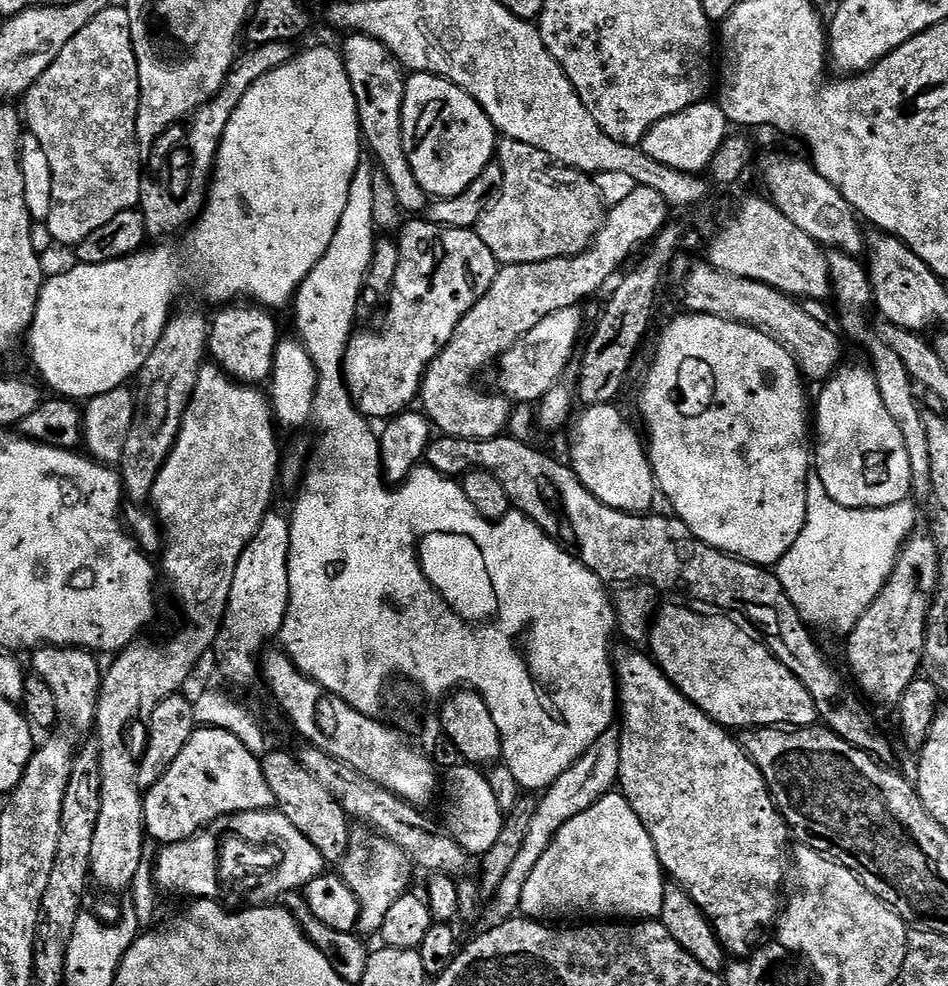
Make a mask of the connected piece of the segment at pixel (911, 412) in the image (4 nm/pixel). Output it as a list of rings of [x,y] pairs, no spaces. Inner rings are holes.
[[[839,250],[827,253],[828,277],[832,283],[832,296],[837,300],[844,312],[843,335],[861,344],[868,351],[867,359],[876,385],[878,394],[882,394],[882,406],[886,406],[886,414],[894,418],[894,426],[902,433],[902,442],[906,442],[906,455],[910,458],[910,474],[912,475],[912,492],[915,495],[932,496],[932,483],[930,482],[930,438],[926,434],[926,422],[922,422],[922,404],[918,399],[918,388],[912,379],[912,375],[906,370],[906,364],[886,342],[882,342],[876,335],[873,325],[868,325],[868,320],[860,311],[872,304],[872,283],[868,277],[867,267],[857,257]],[[872,359],[872,360],[871,360]],[[917,392],[917,396],[916,396]]]

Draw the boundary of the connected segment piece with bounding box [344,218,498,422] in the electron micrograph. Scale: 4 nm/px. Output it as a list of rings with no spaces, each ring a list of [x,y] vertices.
[[[412,218],[412,220],[403,225],[398,232],[398,243],[400,245],[400,261],[398,262],[398,274],[394,278],[394,286],[392,293],[387,298],[386,307],[383,309],[384,321],[380,324],[377,332],[360,332],[353,331],[352,337],[348,340],[348,349],[344,355],[344,381],[348,387],[348,392],[352,396],[352,401],[356,403],[356,408],[360,411],[361,416],[367,416],[373,421],[387,421],[389,418],[396,416],[409,407],[411,400],[415,401],[420,395],[420,381],[424,379],[425,372],[434,362],[434,358],[438,358],[445,351],[444,347],[449,347],[454,338],[454,330],[458,330],[458,322],[462,322],[462,318],[466,318],[466,314],[474,306],[474,302],[478,302],[478,298],[482,298],[482,294],[486,294],[486,290],[490,290],[490,286],[494,282],[498,271],[498,261],[494,258],[494,254],[490,254],[490,249],[486,247],[486,242],[482,242],[482,238],[478,238],[475,230],[470,228],[444,228],[441,224],[432,224],[426,218]]]

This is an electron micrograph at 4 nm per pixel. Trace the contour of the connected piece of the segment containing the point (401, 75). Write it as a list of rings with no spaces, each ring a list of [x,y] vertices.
[[[354,32],[345,35],[343,39],[342,55],[346,74],[350,78],[350,90],[354,90],[363,143],[366,145],[367,151],[369,148],[376,155],[375,163],[390,178],[401,213],[423,213],[430,203],[430,197],[422,190],[422,186],[418,186],[418,182],[410,170],[402,134],[404,95],[408,85],[406,69],[394,59],[390,50],[386,50],[386,46],[382,42],[378,42],[378,38],[370,38],[370,34]]]

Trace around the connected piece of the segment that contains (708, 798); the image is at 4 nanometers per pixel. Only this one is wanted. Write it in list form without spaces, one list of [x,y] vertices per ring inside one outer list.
[[[636,646],[617,647],[614,652],[614,671],[616,673],[616,690],[618,693],[618,731],[620,734],[620,778],[618,781],[619,791],[630,802],[634,814],[646,826],[646,834],[654,842],[654,850],[660,859],[660,867],[670,877],[671,883],[677,884],[706,914],[706,918],[712,923],[712,928],[716,931],[716,939],[724,945],[725,953],[731,954],[736,958],[744,958],[753,950],[761,947],[765,939],[764,931],[771,929],[777,923],[778,913],[782,908],[782,896],[780,900],[780,887],[784,884],[784,860],[789,859],[790,847],[790,829],[784,820],[784,815],[776,809],[776,802],[773,800],[770,790],[764,781],[764,775],[758,770],[758,766],[749,756],[744,753],[743,743],[736,740],[729,729],[715,724],[701,708],[694,706],[683,696],[675,686],[666,678],[666,674],[656,665],[647,651],[641,650]]]

